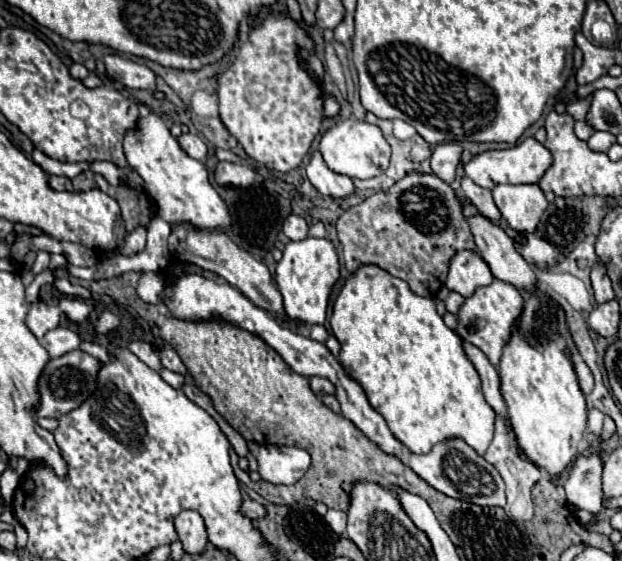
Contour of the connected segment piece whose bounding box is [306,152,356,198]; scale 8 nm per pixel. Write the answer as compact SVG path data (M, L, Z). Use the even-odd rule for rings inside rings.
M314 152L314 154L312 154L312 160L310 160L310 164L306 166L306 174L308 174L310 184L312 184L320 194L324 194L324 196L346 198L346 196L352 196L354 190L356 190L352 178L332 172L332 170L326 166L326 162L322 160L320 152Z

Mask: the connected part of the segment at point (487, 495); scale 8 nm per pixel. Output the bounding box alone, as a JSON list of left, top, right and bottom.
[408,440,506,506]

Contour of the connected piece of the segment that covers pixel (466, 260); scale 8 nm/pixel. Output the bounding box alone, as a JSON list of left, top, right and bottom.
[446,250,494,298]

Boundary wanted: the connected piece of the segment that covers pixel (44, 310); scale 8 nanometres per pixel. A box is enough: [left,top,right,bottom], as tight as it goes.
[26,302,60,340]

